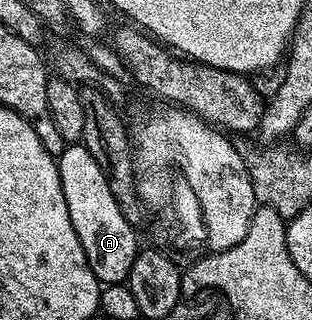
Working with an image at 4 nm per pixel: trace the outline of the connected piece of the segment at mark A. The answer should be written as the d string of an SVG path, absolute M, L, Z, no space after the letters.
M82 142L68 145L57 156L57 162L61 189L65 193L65 205L69 205L69 221L73 221L73 229L77 229L81 249L85 249L85 257L93 273L103 285L126 283L127 274L141 250L141 244L135 240L136 228L125 221L117 205L117 197L113 197L109 190L109 181L105 173L101 173L101 165L97 165L93 153L89 153Z

